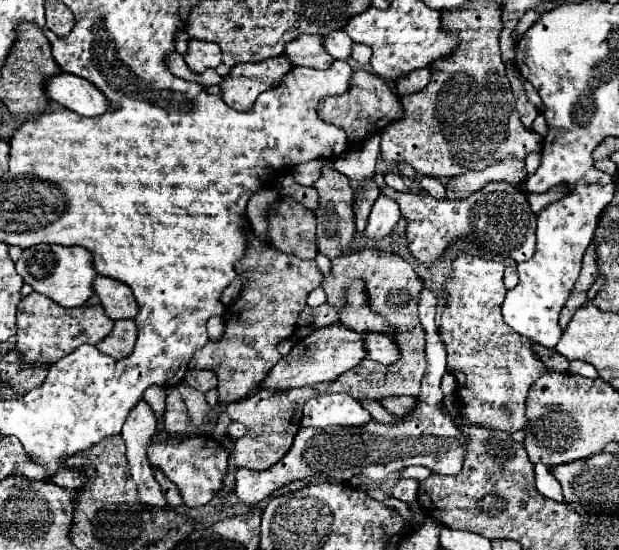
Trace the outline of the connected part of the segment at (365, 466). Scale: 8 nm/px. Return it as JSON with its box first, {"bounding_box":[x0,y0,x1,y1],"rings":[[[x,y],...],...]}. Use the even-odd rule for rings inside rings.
{"bounding_box":[234,287,466,505],"rings":[[[428,287],[422,289],[418,315],[426,333],[426,347],[424,347],[426,371],[424,371],[422,391],[418,395],[418,403],[414,411],[408,413],[406,417],[398,417],[398,423],[394,425],[384,425],[372,419],[364,427],[326,427],[326,429],[302,427],[296,433],[296,439],[288,455],[284,455],[284,459],[280,459],[280,463],[276,463],[272,469],[268,471],[250,471],[244,467],[236,469],[234,473],[236,495],[246,505],[258,505],[282,485],[294,479],[306,479],[306,477],[324,475],[324,479],[348,483],[354,475],[362,475],[372,481],[382,481],[390,473],[406,469],[410,465],[422,465],[440,475],[460,473],[464,453],[466,453],[466,439],[442,403],[444,395],[440,389],[440,379],[446,371],[446,347],[440,341],[436,319],[434,319],[436,297]]]}

